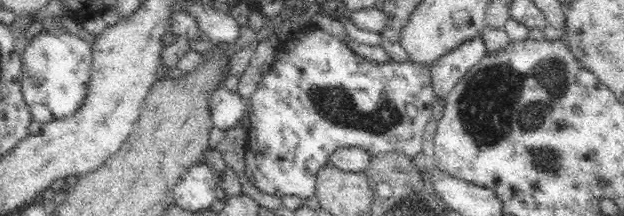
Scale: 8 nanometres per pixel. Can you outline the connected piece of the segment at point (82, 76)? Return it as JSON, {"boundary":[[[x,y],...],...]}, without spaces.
{"boundary":[[[37,33],[22,57],[21,93],[33,121],[43,124],[71,116],[83,105],[91,80],[91,47],[79,34]]]}

